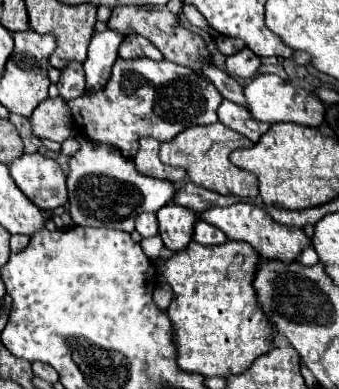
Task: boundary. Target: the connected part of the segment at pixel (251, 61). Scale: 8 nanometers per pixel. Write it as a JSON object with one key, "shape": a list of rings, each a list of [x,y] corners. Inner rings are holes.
{"shape":[[[241,49],[239,53],[225,59],[227,73],[233,77],[241,77],[241,79],[253,77],[257,73],[259,65],[261,65],[261,61],[255,53],[251,53],[251,49]]]}

